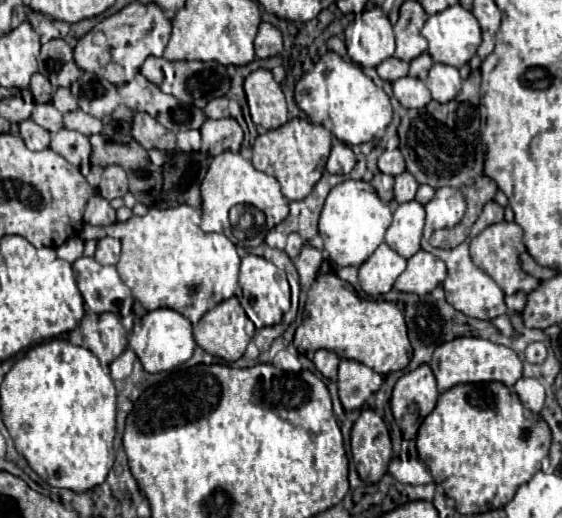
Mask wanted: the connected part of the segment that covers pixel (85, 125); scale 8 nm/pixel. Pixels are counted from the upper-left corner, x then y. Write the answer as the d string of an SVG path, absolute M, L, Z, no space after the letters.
M74 110L74 112L64 114L64 128L82 132L86 136L92 136L92 134L102 132L102 122L98 118L94 118L94 116L88 116L86 112Z

